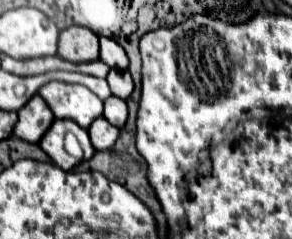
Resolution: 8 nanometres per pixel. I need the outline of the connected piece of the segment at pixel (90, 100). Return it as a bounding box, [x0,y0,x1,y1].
[39,81,103,129]

